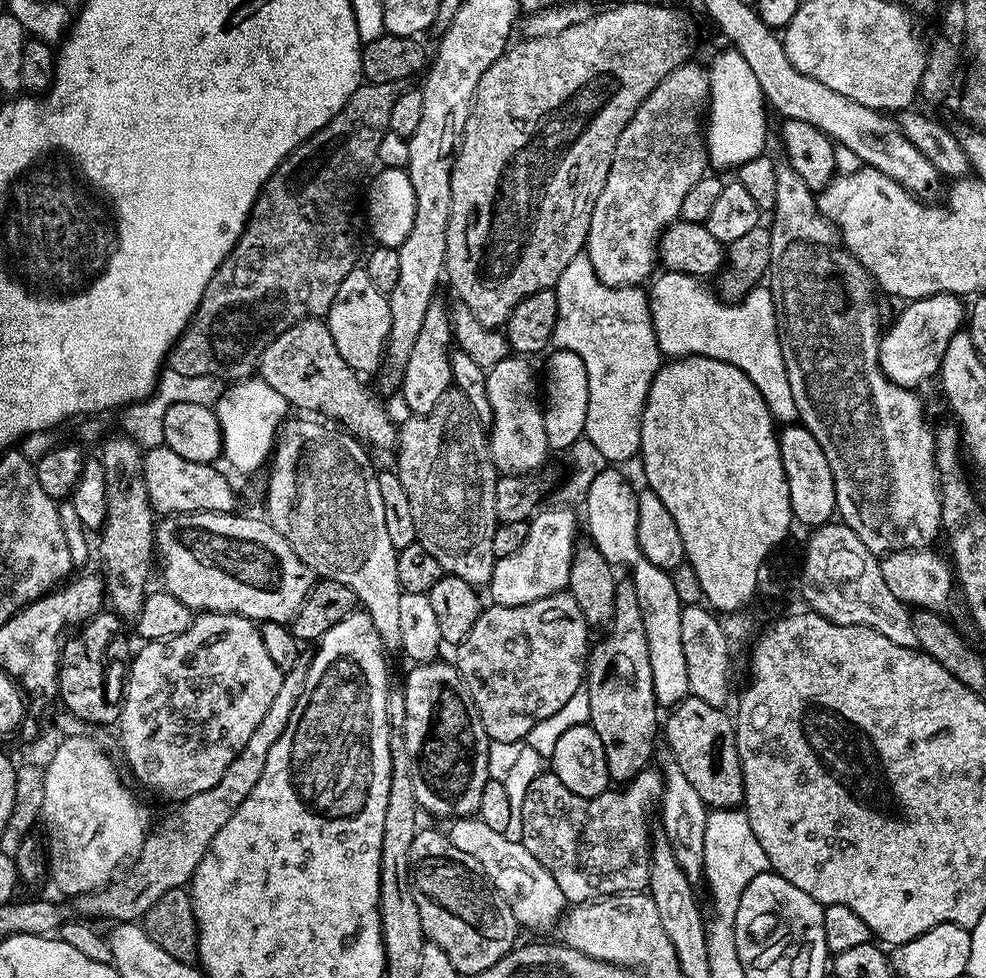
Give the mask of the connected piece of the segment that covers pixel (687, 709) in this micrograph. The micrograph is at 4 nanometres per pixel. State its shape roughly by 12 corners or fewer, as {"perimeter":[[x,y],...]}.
{"perimeter":[[687,696],[662,740],[709,809],[740,808],[736,726]]}

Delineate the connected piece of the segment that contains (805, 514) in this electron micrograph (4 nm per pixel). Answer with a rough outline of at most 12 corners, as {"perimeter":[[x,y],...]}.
{"perimeter":[[803,424],[778,439],[793,517],[836,512],[830,462]]}

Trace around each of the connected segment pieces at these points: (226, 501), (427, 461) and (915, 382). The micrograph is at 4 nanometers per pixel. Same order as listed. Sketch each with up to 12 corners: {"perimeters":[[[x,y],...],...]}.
{"perimeters":[[[166,446],[143,453],[153,509],[235,513],[215,463]],[[454,386],[398,428],[416,543],[487,586],[498,471]],[[961,297],[907,301],[880,337],[890,382],[916,390],[965,327]]]}

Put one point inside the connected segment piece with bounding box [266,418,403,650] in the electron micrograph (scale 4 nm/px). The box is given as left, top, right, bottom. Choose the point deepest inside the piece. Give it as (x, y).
(323, 496)

